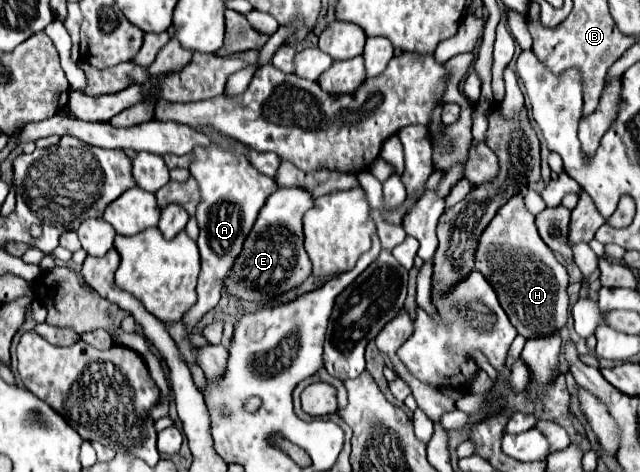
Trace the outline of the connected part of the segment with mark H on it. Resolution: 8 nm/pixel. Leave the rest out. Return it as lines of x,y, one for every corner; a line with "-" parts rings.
523,192
511,196
483,232
477,250
477,270
483,272
495,288
499,302
517,332
525,338
545,338
557,334
569,320
569,276
565,266
541,240
535,228
535,216
525,208
523,196

